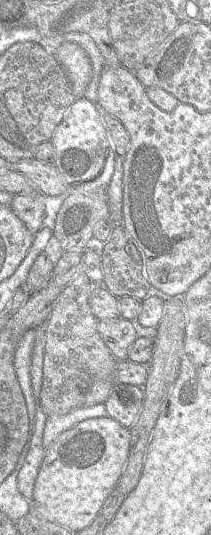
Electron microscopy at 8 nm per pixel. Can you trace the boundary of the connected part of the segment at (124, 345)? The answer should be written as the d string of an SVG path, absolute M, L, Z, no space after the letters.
M122 317L99 320L97 329L103 342L118 361L128 359L129 349L137 338L130 320Z

